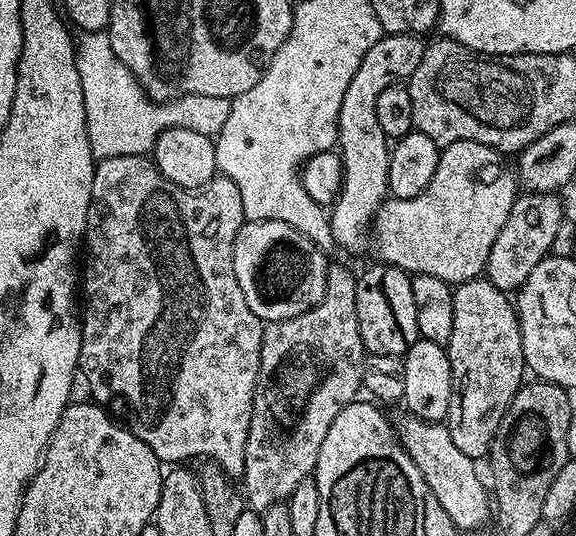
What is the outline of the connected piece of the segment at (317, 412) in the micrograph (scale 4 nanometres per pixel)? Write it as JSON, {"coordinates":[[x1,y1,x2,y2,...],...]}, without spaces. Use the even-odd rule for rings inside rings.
{"coordinates":[[331,264,328,275,326,276,324,299,320,303,316,303,316,307,312,307,292,319,271,321,262,330,260,371,256,379,256,391,252,399,252,423,248,423,248,443,244,447,244,471,240,478,240,485,244,490,244,497,248,502,249,508,263,511,278,502,285,502,286,498,292,495,292,491,296,491,296,483,300,483,300,479,313,474,316,463,318,462,318,456,320,455,320,447,324,444,324,435,328,435,328,427,332,427,332,419,336,419,336,415,340,415,340,411,344,411,344,407,352,404,359,396,360,390,362,389,362,367,360,363,366,360,368,354,362,347,360,327,356,319,357,282,358,278,355,270,350,270,346,265]]}

